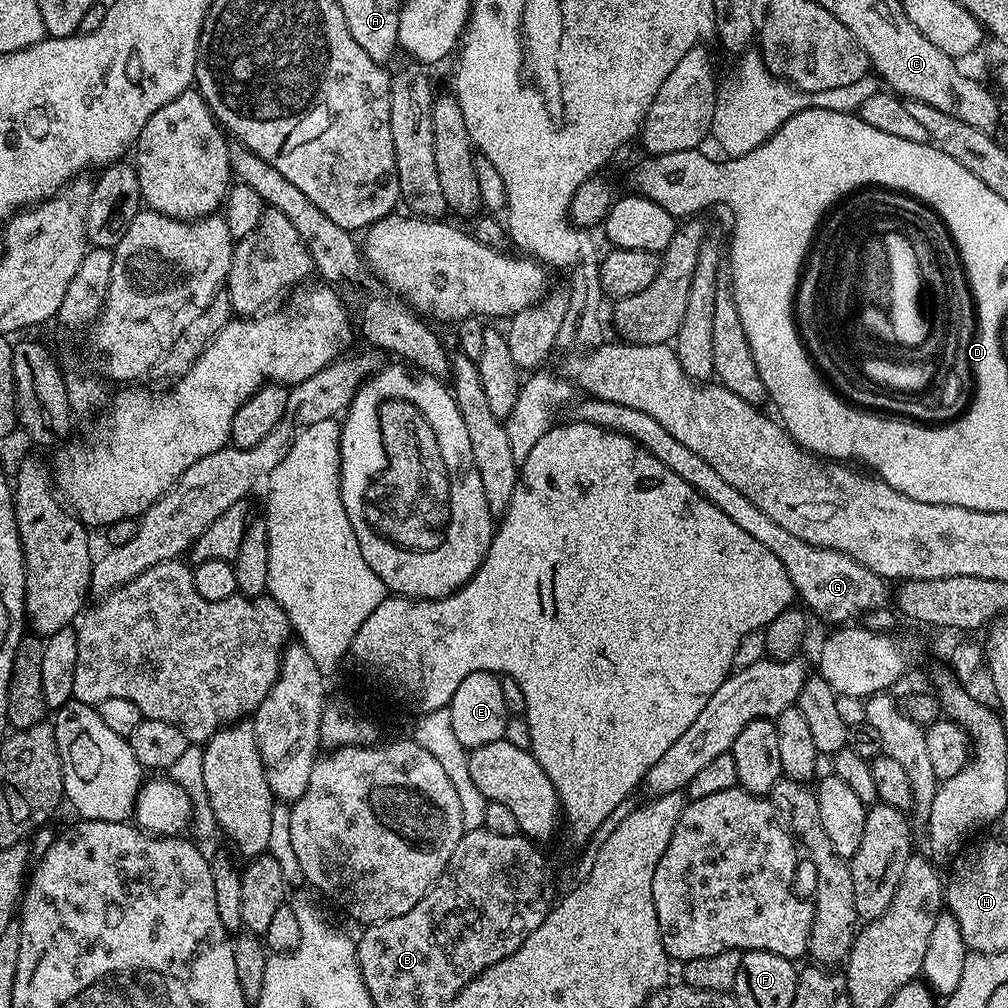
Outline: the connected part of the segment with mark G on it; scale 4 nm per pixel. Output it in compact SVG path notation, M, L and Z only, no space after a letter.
M595 398L583 399L577 399L574 404L575 419L579 423L598 426L604 433L622 434L638 442L647 452L654 454L654 458L658 458L662 466L674 470L674 474L678 474L682 482L686 482L700 496L706 497L714 506L718 506L718 510L722 510L722 514L726 514L726 518L730 518L734 526L742 526L742 530L746 530L750 538L758 538L758 542L762 542L762 546L770 550L770 554L778 558L778 562L782 562L795 593L799 599L800 596L804 599L803 607L813 617L821 616L822 619L829 620L832 626L844 626L855 621L852 620L855 616L867 617L869 612L885 607L889 603L889 585L881 576L874 574L874 570L862 566L862 562L854 562L854 558L838 550L819 548L810 542L802 542L802 538L790 534L790 530L782 530L782 526L778 526L774 518L762 514L762 510L758 510L758 506L754 506L754 502L750 502L750 498L746 498L742 490L734 490L730 482L724 481L708 463L702 462L702 458L694 454L694 450L682 446L682 442L678 442L678 438L674 438L674 434L670 434L666 426L650 418L650 414L645 414L642 410L633 410L631 406L621 406L619 402L606 402Z

